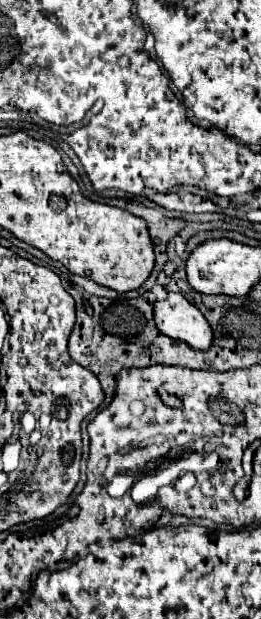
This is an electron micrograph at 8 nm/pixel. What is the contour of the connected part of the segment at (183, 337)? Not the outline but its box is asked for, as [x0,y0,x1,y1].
[153,292,213,350]

